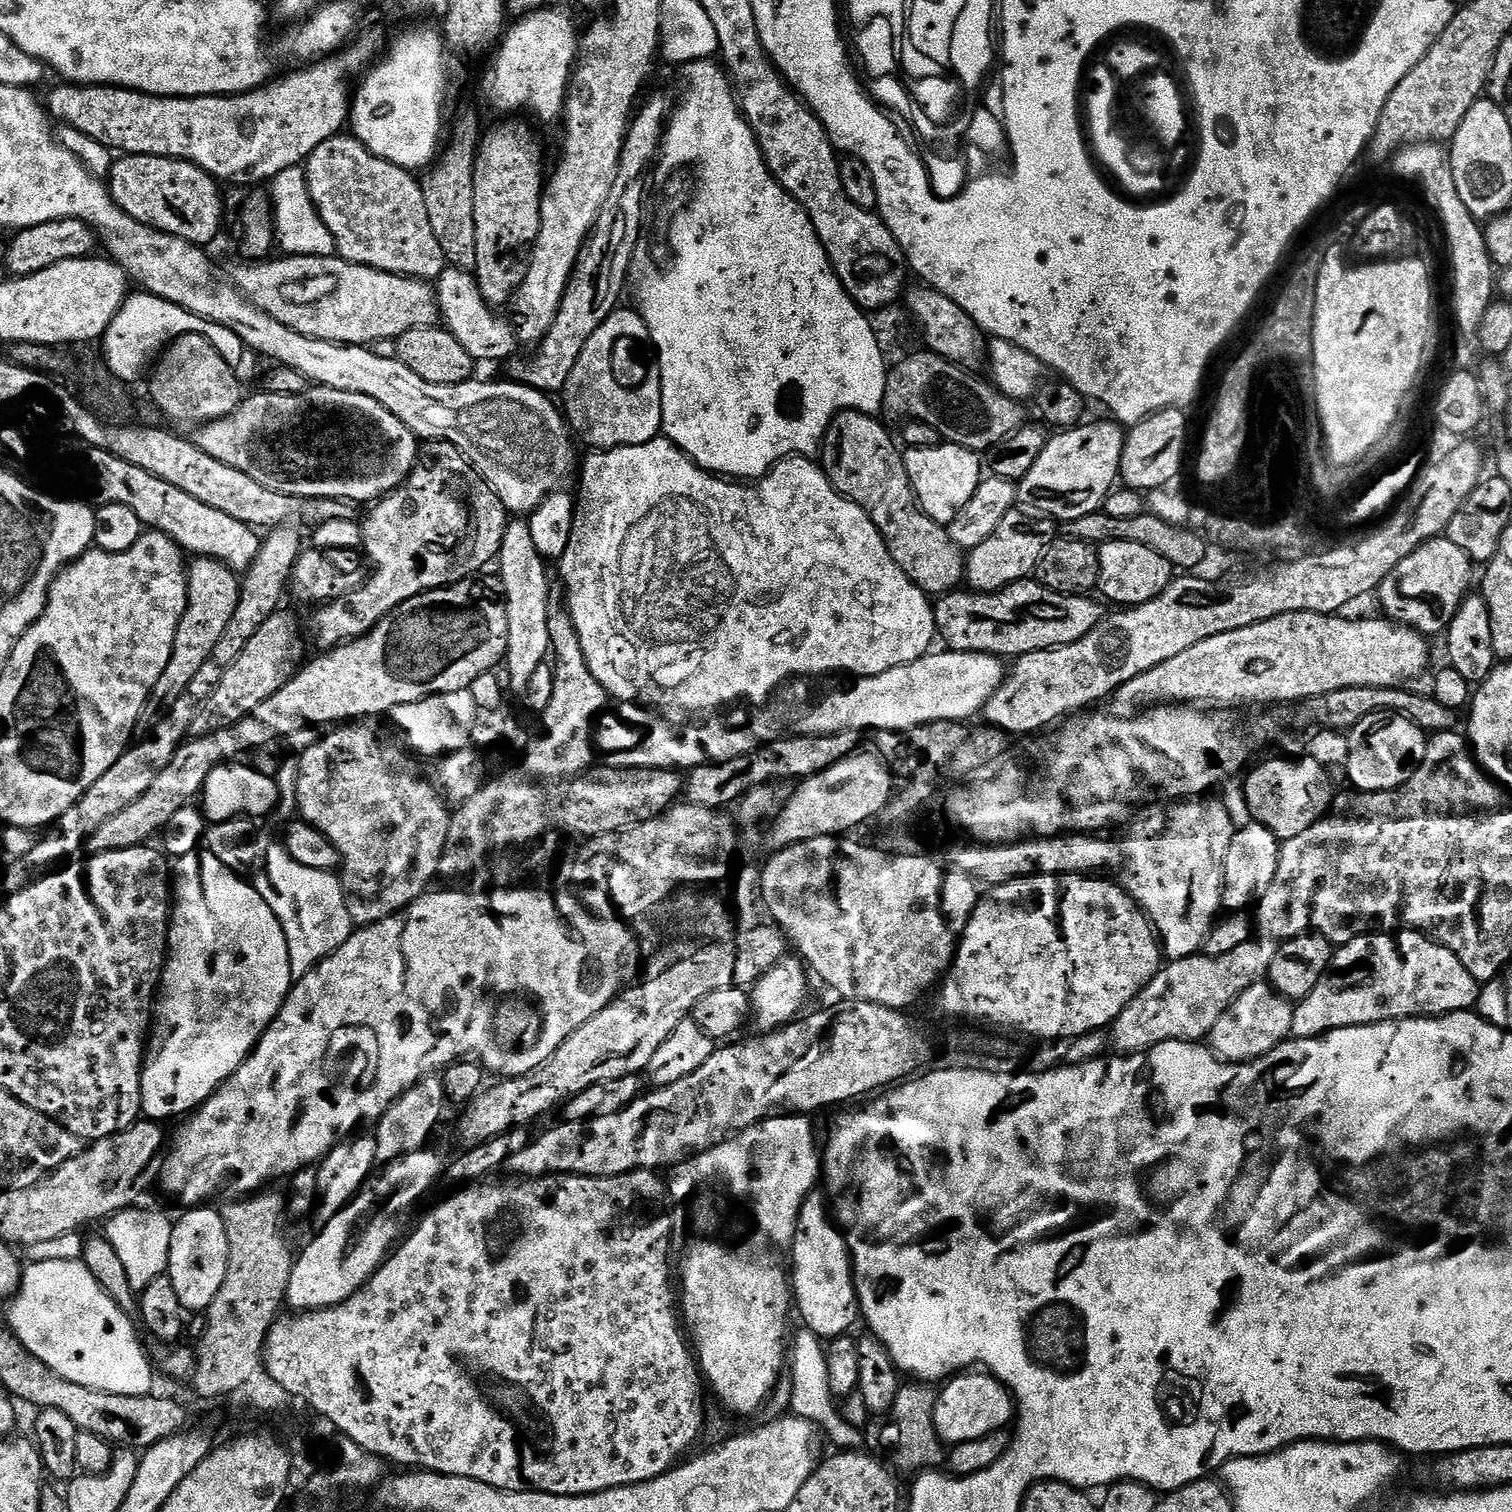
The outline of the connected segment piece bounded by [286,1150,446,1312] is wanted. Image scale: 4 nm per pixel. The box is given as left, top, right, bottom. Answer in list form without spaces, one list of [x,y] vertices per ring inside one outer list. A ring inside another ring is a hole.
[[[428,1151],[406,1153],[397,1160],[383,1165],[365,1182],[355,1198],[321,1227],[324,1229],[305,1246],[304,1253],[301,1256],[299,1253],[295,1257],[286,1297],[289,1309],[315,1312],[317,1308],[332,1308],[336,1304],[345,1304],[354,1293],[361,1292],[366,1282],[384,1265],[393,1249],[401,1243],[416,1203],[435,1186],[439,1176],[441,1179],[445,1175],[446,1160],[443,1160],[438,1153]]]

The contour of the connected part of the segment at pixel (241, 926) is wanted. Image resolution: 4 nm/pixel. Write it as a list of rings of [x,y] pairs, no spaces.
[[[197,850],[179,857],[174,864],[174,883],[170,888],[170,896],[172,901],[168,922],[168,954],[164,962],[164,972],[160,976],[158,999],[154,1004],[154,1023],[150,1029],[150,1039],[146,1044],[144,1068],[140,1071],[140,1107],[147,1119],[157,1122],[165,1122],[164,1120],[170,1119],[171,1116],[183,1117],[199,1109],[200,1105],[205,1104],[216,1093],[217,1088],[224,1081],[229,1080],[243,1066],[245,1058],[256,1047],[272,1019],[280,1013],[280,1007],[284,1004],[288,993],[292,991],[294,983],[290,970],[290,950],[286,946],[286,934],[278,918],[274,918],[274,910],[266,906],[262,894],[258,894],[249,881],[247,884],[244,878],[226,866],[222,866],[222,862],[214,858],[214,854],[206,850]]]

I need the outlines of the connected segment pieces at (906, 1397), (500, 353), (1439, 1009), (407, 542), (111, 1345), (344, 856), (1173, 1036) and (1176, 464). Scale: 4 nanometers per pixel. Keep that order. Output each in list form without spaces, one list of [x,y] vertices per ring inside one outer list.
[[[905,1383],[900,1387],[897,1398],[886,1415],[884,1429],[880,1432],[880,1444],[884,1448],[892,1448],[892,1453],[886,1456],[886,1460],[897,1473],[924,1474],[927,1473],[924,1472],[927,1468],[936,1468],[939,1464],[941,1467],[946,1460],[946,1445],[934,1426],[937,1393],[931,1392],[927,1383],[908,1383],[912,1384]]]
[[[445,267],[444,273],[434,282],[436,307],[443,327],[460,345],[466,354],[470,354],[477,362],[483,360],[504,360],[508,362],[517,355],[518,341],[516,333],[509,321],[495,316],[493,305],[484,300],[482,290],[478,286],[472,272],[463,272],[461,268]]]
[[[1423,932],[1365,934],[1333,951],[1327,974],[1306,999],[1293,1007],[1292,1036],[1305,1040],[1336,1028],[1408,1020],[1411,1016],[1467,1012],[1475,1009],[1481,987],[1481,981],[1472,977],[1449,948]]]
[[[425,443],[419,449],[416,465],[404,479],[403,485],[389,492],[385,498],[375,501],[373,508],[376,509],[362,520],[362,552],[367,563],[368,560],[372,563],[372,572],[370,568],[370,575],[361,587],[313,611],[316,613],[312,616],[312,636],[320,650],[336,648],[339,644],[364,636],[402,602],[414,598],[420,592],[449,588],[452,584],[475,577],[483,573],[480,571],[491,560],[493,563],[499,557],[504,531],[510,519],[508,509],[494,494],[491,486],[472,471],[471,464],[463,456],[444,456],[444,451],[446,448],[443,443]]]
[[[75,1235],[63,1236],[62,1238],[50,1238],[50,1242],[38,1242],[37,1244],[27,1245],[26,1252],[34,1263],[23,1269],[20,1273],[20,1288],[17,1289],[16,1295],[11,1297],[6,1314],[6,1321],[8,1327],[11,1328],[12,1333],[20,1340],[20,1345],[24,1347],[27,1352],[32,1354],[34,1358],[38,1358],[46,1365],[49,1370],[70,1382],[76,1382],[78,1386],[86,1386],[90,1390],[102,1390],[106,1394],[126,1394],[127,1396],[147,1396],[153,1391],[152,1388],[152,1372],[154,1373],[153,1365],[150,1363],[150,1356],[144,1353],[144,1348],[140,1345],[140,1340],[136,1337],[136,1330],[132,1326],[132,1319],[129,1313],[123,1312],[115,1302],[113,1302],[107,1294],[102,1290],[102,1286],[98,1286],[98,1282],[94,1278],[94,1274],[90,1274],[88,1267],[84,1265],[83,1259],[78,1256],[78,1240]]]
[[[336,726],[331,729],[332,732],[329,736],[324,736],[321,738],[317,744],[312,744],[308,749],[305,750],[304,753],[298,756],[300,773],[298,774],[298,782],[297,782],[297,802],[295,811],[298,813],[299,819],[303,821],[303,823],[309,824],[310,826],[314,826],[317,828],[322,834],[326,834],[326,838],[330,838],[330,842],[334,842],[334,846],[338,850],[338,854],[340,855],[340,868],[342,871],[339,873],[340,884],[344,887],[344,897],[346,898],[346,910],[350,910],[350,918],[352,919],[353,925],[363,926],[366,924],[377,924],[379,920],[384,920],[387,916],[394,916],[404,911],[405,908],[408,908],[413,902],[415,902],[418,897],[423,896],[425,892],[429,891],[432,879],[437,879],[438,873],[440,871],[440,859],[444,857],[444,847],[446,846],[446,834],[450,830],[450,822],[452,821],[452,817],[450,815],[449,805],[446,803],[445,797],[441,795],[439,791],[431,783],[428,784],[426,781],[420,777],[420,772],[416,769],[416,764],[411,760],[413,757],[409,755],[407,751],[403,747],[395,748],[392,744],[387,744],[384,740],[375,740],[374,737],[371,736],[370,733],[367,732],[366,729],[360,728],[364,726]]]
[[[1253,938],[1242,942],[1242,946],[1236,947],[1235,950],[1230,950],[1230,954],[1221,956],[1197,954],[1165,963],[1156,977],[1128,1003],[1120,1017],[1110,1026],[1111,1047],[1117,1053],[1131,1054],[1146,1052],[1167,1040],[1203,1041],[1214,1026],[1214,1022],[1222,1018],[1222,1014],[1238,998],[1238,994],[1242,994],[1242,990],[1250,986],[1261,983],[1267,977],[1277,947],[1277,941]]]
[[[1163,408],[1127,429],[1120,459],[1119,479],[1128,488],[1147,494],[1164,490],[1184,464],[1184,447],[1188,444],[1188,420],[1179,408]]]

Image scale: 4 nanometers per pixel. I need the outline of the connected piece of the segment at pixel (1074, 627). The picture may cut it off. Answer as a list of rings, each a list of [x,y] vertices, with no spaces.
[[[1035,578],[1019,580],[997,592],[973,592],[971,590],[953,590],[944,593],[935,601],[936,631],[939,639],[945,640],[953,652],[985,652],[1001,658],[1025,656],[1038,650],[1066,646],[1078,642],[1094,626],[1104,619],[1106,612],[1084,594],[1065,594],[1042,586]]]

